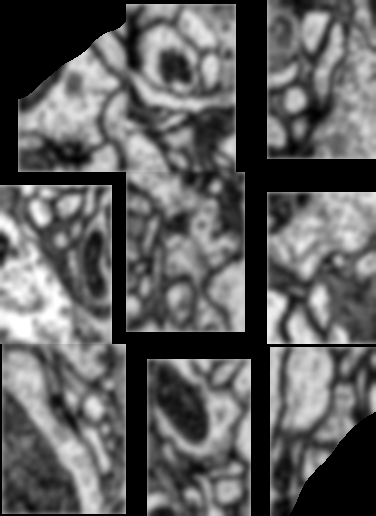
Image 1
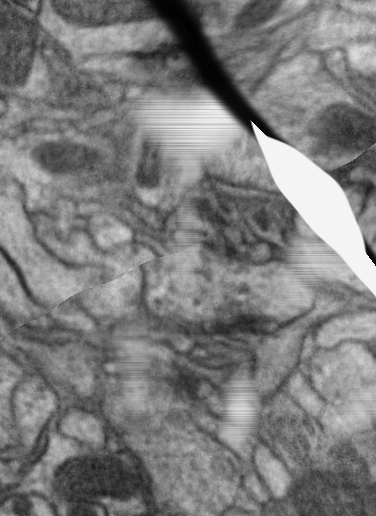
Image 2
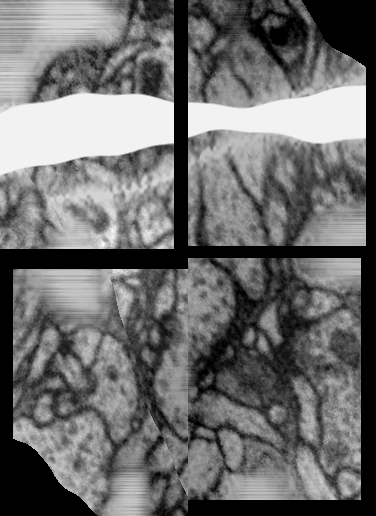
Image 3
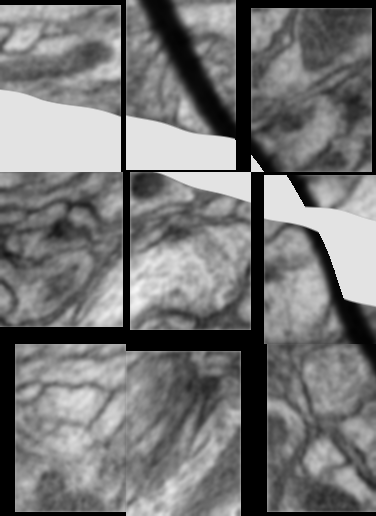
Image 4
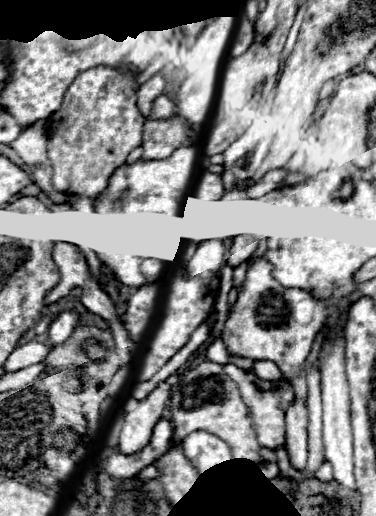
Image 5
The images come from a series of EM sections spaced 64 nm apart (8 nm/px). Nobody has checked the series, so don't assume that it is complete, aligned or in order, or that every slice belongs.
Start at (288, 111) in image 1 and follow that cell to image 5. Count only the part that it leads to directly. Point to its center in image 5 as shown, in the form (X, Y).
(60, 330)

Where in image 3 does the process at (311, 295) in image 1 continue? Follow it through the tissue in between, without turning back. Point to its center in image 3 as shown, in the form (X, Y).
(276, 223)

